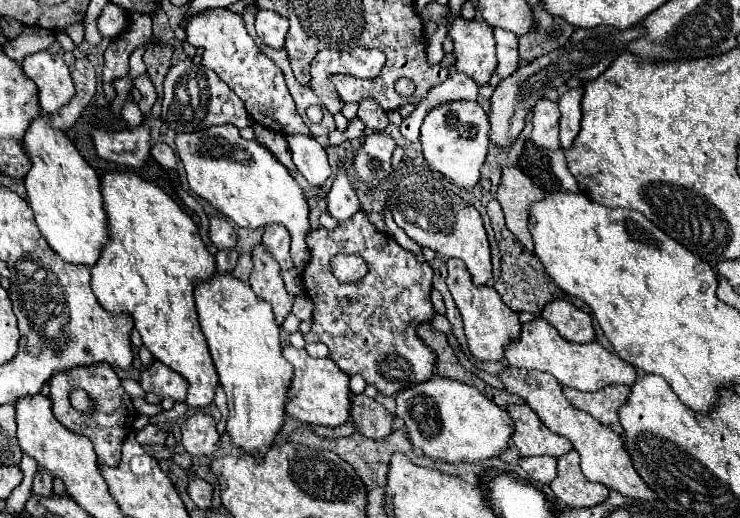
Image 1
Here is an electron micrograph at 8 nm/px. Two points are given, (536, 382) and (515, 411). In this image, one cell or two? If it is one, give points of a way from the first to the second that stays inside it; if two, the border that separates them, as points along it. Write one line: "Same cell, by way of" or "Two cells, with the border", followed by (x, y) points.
Two cells, with the border (525, 403), (538, 414), (540, 420), (552, 432), (568, 438), (574, 449)

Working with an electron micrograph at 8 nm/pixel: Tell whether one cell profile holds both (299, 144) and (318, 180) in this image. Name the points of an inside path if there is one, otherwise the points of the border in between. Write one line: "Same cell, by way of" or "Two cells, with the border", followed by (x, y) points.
Same cell, by way of (314, 151)

